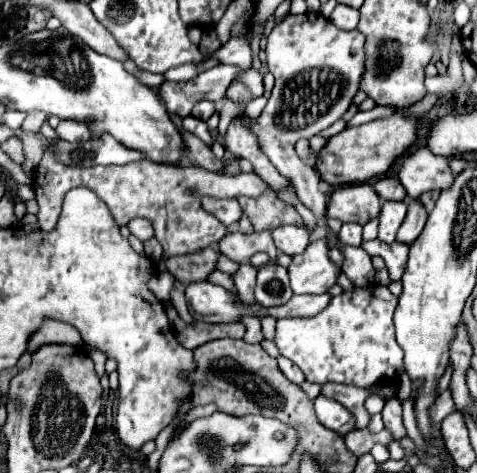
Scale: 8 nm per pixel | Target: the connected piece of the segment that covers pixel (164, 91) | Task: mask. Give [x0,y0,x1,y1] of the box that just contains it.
[159,64,247,118]

